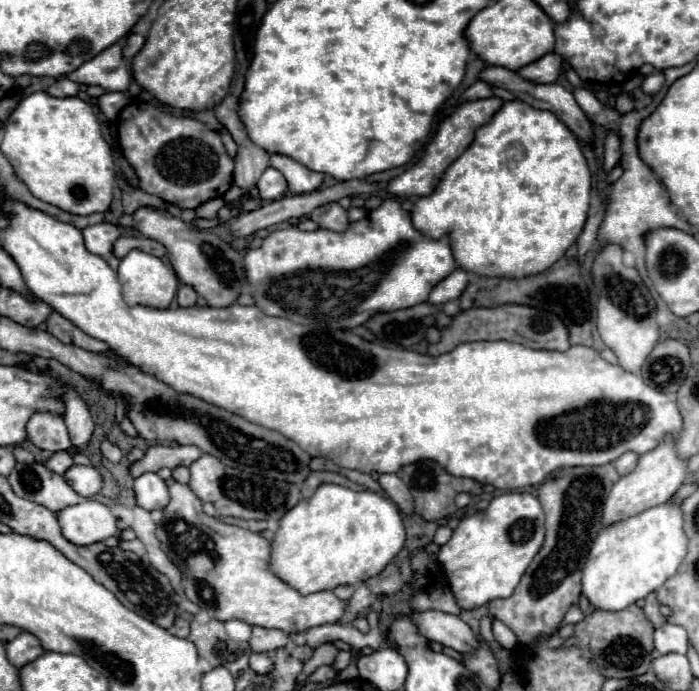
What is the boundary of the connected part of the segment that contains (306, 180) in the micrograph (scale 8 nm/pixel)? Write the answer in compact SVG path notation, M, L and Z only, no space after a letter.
M273 154L271 156L271 166L277 168L279 172L283 172L283 176L287 178L287 184L289 184L289 192L295 192L295 194L313 192L323 182L321 172L313 172L313 170L305 168L303 164L291 160L289 156Z

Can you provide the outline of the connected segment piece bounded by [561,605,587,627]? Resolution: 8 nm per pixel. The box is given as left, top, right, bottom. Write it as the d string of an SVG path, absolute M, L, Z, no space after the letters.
M572 605L566 613L563 622L561 623L561 627L567 624L575 624L582 621L586 617L587 614L585 614L580 608L578 608L578 605Z

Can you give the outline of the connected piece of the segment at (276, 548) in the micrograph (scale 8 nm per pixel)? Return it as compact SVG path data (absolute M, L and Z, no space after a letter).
M321 484L311 498L301 500L281 518L279 530L271 542L271 570L301 594L333 590L335 586L355 584L357 580L367 580L379 574L397 556L397 552L403 548L403 542L405 528L401 512L397 504L391 502L385 494L371 490L355 492L337 484Z

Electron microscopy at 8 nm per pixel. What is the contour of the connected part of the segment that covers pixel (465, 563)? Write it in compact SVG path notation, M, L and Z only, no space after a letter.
M507 492L489 502L485 510L461 518L447 544L441 546L437 562L461 610L475 610L495 598L513 594L523 572L539 552L545 538L545 514L539 500L527 492Z

